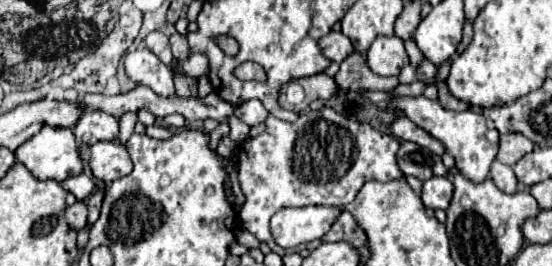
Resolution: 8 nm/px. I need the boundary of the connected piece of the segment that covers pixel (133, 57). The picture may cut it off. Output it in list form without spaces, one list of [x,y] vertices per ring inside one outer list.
[[[140,47],[126,55],[124,61],[126,75],[138,83],[150,87],[154,93],[162,97],[174,95],[174,83],[172,83],[172,71],[160,63],[160,59],[146,47]]]

